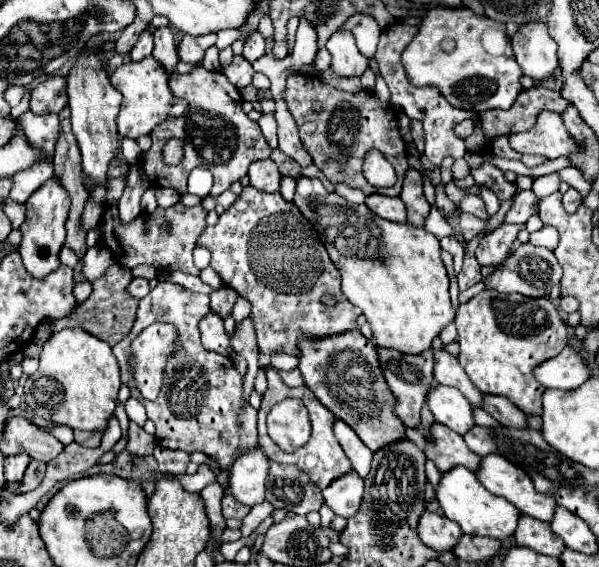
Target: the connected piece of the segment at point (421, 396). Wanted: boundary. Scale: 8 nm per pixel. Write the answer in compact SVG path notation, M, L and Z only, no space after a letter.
M377 347L379 353L379 367L383 369L383 377L395 397L395 415L407 425L417 427L419 425L419 413L425 403L427 391L433 383L433 351L427 349L419 355L405 355L395 349L383 349Z

